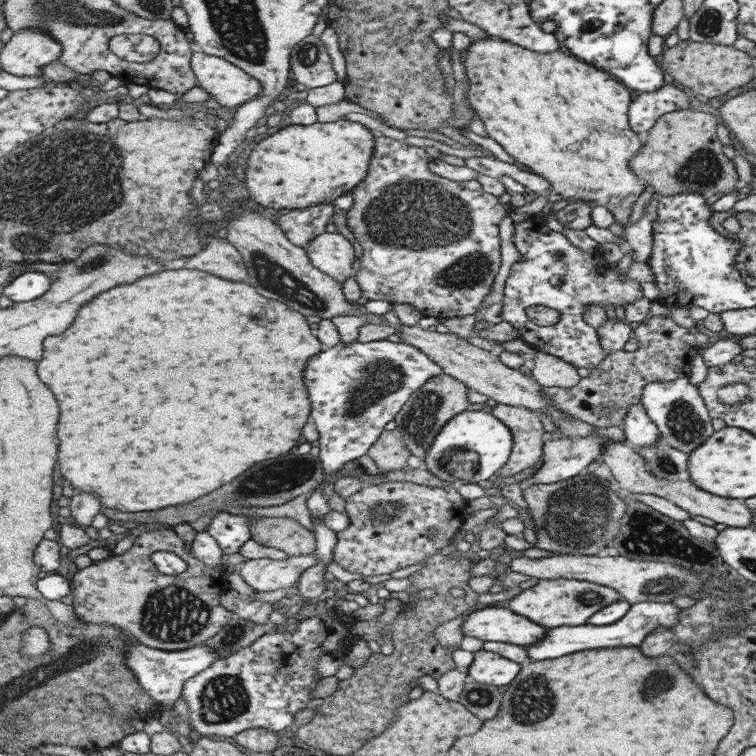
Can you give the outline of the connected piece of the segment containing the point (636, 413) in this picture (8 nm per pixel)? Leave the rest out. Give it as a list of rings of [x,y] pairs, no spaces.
[[[640,403],[628,406],[622,418],[621,429],[627,444],[633,448],[650,447],[659,436],[658,428],[649,420]]]

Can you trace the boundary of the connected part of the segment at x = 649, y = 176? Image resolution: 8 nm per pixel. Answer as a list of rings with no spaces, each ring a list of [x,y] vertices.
[[[690,109],[662,114],[645,132],[642,150],[631,157],[631,172],[649,184],[659,197],[698,192],[707,198],[715,192],[724,195],[737,191],[738,176],[734,164],[724,156],[715,135],[717,123],[714,115]]]

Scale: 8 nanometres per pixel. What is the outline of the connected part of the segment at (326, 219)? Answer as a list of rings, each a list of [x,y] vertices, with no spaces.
[[[324,202],[319,206],[290,210],[279,218],[278,225],[295,246],[306,248],[314,238],[327,232],[327,224],[332,222],[333,214],[333,203]]]

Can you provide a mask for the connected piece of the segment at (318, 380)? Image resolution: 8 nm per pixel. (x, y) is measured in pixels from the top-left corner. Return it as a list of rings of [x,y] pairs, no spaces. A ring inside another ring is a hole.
[[[395,338],[366,343],[355,341],[349,344],[341,341],[332,347],[325,347],[323,352],[319,352],[319,356],[311,358],[311,364],[307,364],[305,376],[307,376],[307,388],[311,392],[311,402],[313,402],[311,418],[319,432],[319,456],[326,468],[326,480],[322,484],[337,484],[338,481],[334,478],[340,473],[343,465],[367,455],[385,431],[385,426],[391,420],[396,420],[399,411],[411,396],[432,376],[443,373],[445,373],[443,368],[422,350]]]

